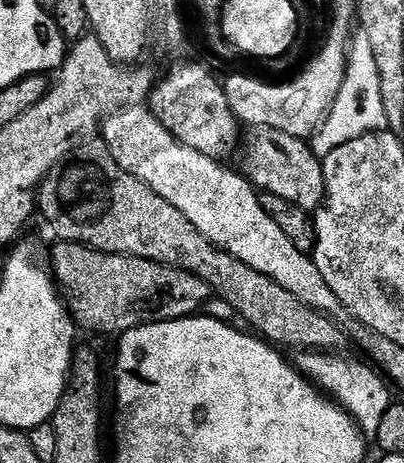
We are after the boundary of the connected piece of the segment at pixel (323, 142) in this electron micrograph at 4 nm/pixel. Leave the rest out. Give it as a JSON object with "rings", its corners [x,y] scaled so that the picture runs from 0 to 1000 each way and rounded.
{"rings":[[[881,67],[864,97],[859,149],[844,190],[834,194],[834,207],[800,268],[767,296],[765,309],[775,333],[797,341],[834,324],[834,315],[854,315],[854,307],[874,307],[874,298],[908,294],[916,285],[946,285],[955,272],[958,257],[943,212],[943,160],[933,160],[933,132],[923,125],[923,108],[903,73]]]}

